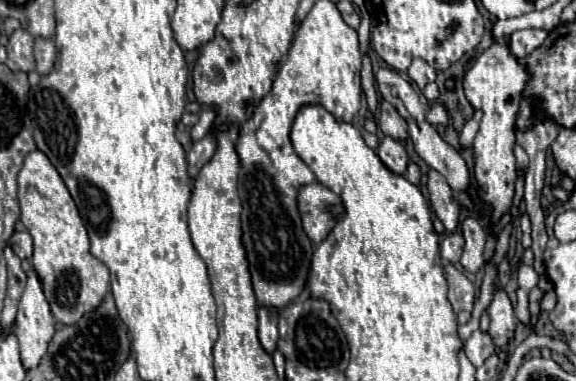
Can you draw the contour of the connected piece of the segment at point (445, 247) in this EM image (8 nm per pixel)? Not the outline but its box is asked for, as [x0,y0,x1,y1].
[441,232,463,264]

